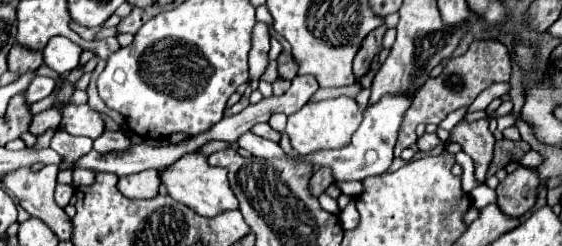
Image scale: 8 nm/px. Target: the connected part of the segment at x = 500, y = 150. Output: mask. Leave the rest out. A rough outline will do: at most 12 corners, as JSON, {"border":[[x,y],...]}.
{"border":[[499,140],[495,144],[495,160],[489,176],[519,162],[529,150],[529,144],[519,140]]}

